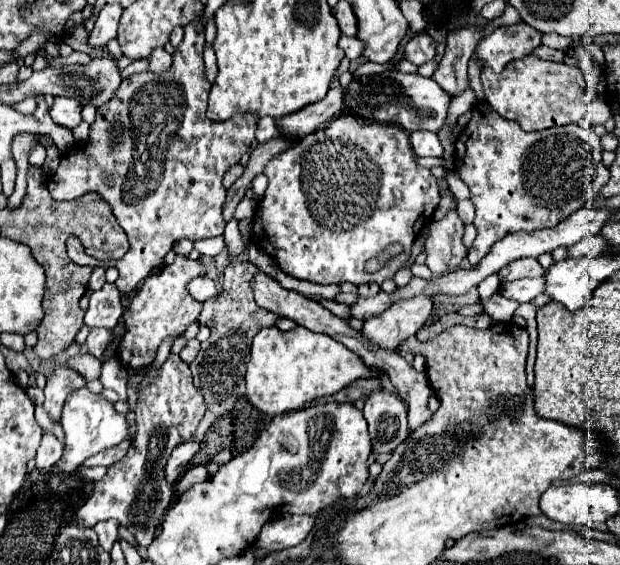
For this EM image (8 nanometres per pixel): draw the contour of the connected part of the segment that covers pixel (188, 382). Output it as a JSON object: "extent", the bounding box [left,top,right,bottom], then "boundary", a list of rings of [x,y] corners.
{"extent":[75,353,205,547],"boundary":[[[171,353],[157,371],[157,377],[139,393],[135,405],[137,431],[131,441],[131,449],[121,461],[107,469],[103,479],[95,481],[93,495],[77,509],[75,521],[83,527],[91,527],[99,521],[117,519],[143,547],[149,547],[149,543],[157,537],[157,529],[175,495],[171,485],[165,481],[165,463],[169,453],[195,433],[203,413],[205,401],[193,385],[189,365],[183,363],[179,355]]]}

